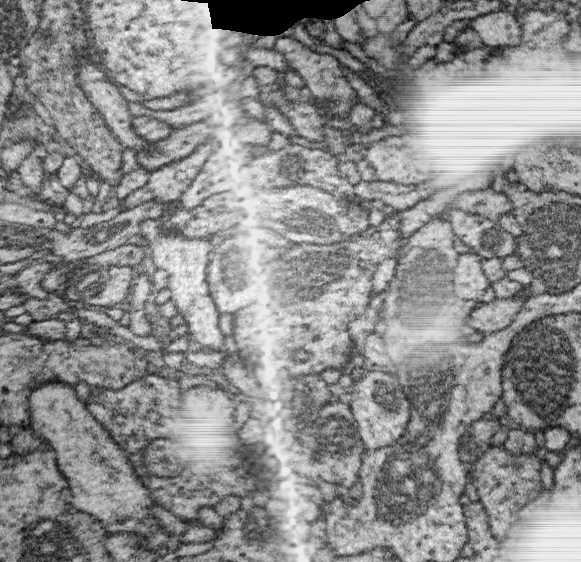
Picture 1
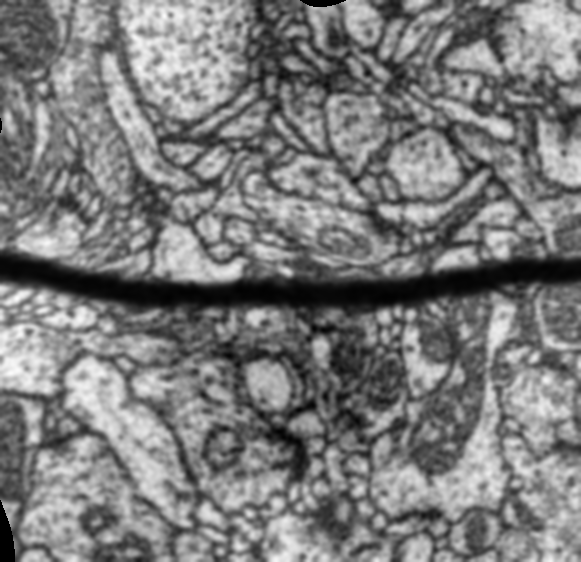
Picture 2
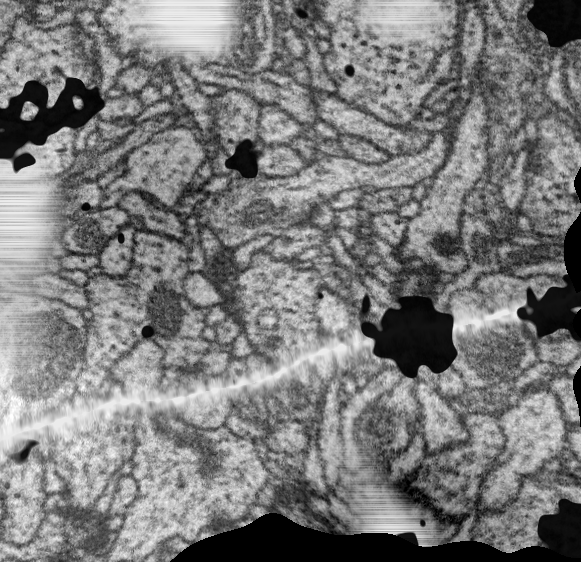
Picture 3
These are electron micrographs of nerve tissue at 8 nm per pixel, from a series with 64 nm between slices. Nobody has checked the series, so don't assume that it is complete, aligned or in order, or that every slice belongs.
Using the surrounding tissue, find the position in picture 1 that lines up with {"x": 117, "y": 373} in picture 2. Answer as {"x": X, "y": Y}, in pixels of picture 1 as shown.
{"x": 74, "y": 393}

